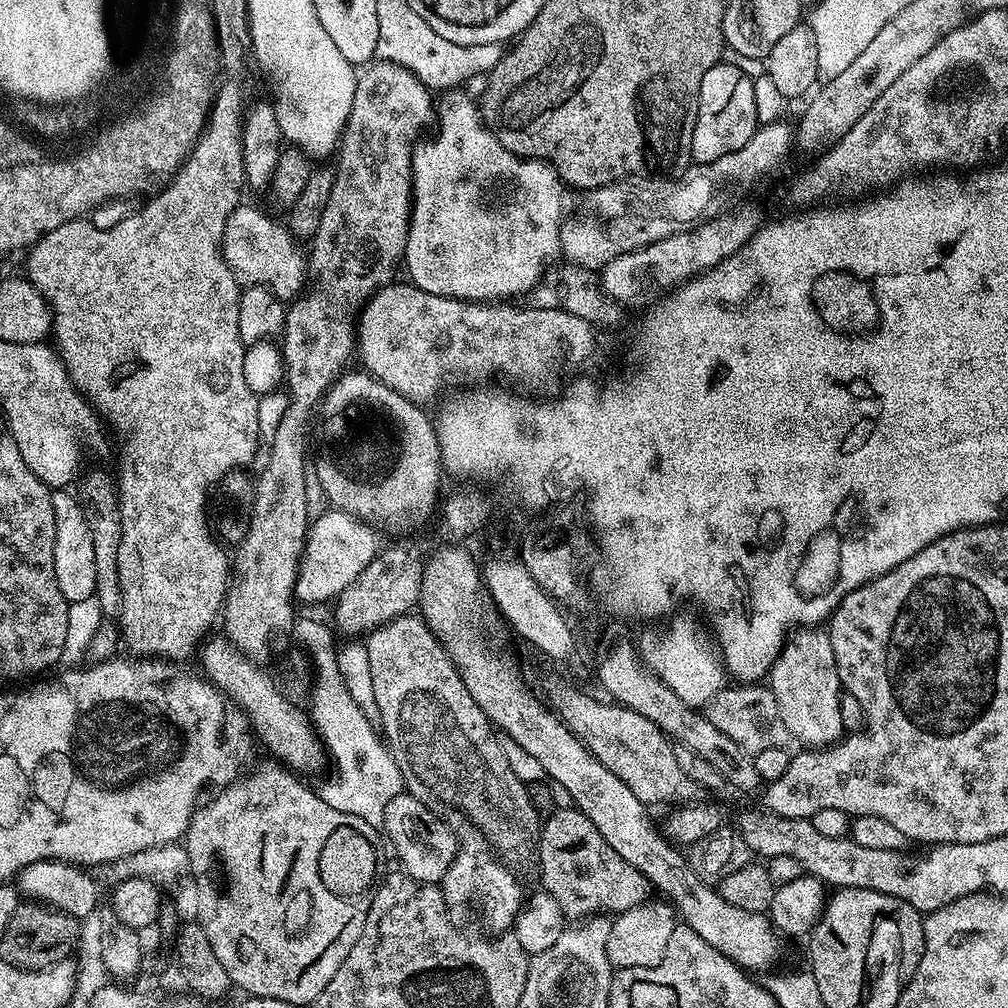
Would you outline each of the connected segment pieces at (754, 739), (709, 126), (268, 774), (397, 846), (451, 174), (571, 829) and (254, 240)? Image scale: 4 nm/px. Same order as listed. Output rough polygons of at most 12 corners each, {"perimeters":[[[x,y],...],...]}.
{"perimeters":[[[724,686],[706,715],[745,754],[788,748],[771,687]],[[753,77],[702,78],[692,163],[718,162],[757,127]],[[279,763],[197,807],[195,919],[249,997],[358,942],[370,822]],[[406,790],[382,832],[411,880],[443,881],[456,833]],[[464,90],[412,149],[402,257],[508,302],[561,255],[573,193]],[[575,806],[543,821],[538,880],[565,917],[647,901],[647,878]],[[241,202],[220,253],[241,286],[291,302],[306,252],[283,223]]]}

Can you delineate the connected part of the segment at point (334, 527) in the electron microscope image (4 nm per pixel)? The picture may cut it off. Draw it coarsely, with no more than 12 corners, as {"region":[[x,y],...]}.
{"region":[[311,521],[295,599],[335,601],[381,551],[373,525]]}

